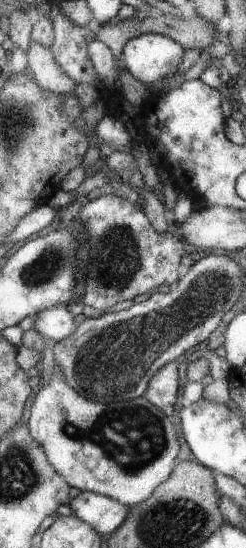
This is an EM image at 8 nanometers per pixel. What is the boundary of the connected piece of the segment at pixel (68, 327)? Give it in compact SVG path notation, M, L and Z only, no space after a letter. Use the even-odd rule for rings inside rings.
M50 307L35 315L33 329L37 330L45 339L65 340L77 328L78 323L74 318L75 316L66 307Z

